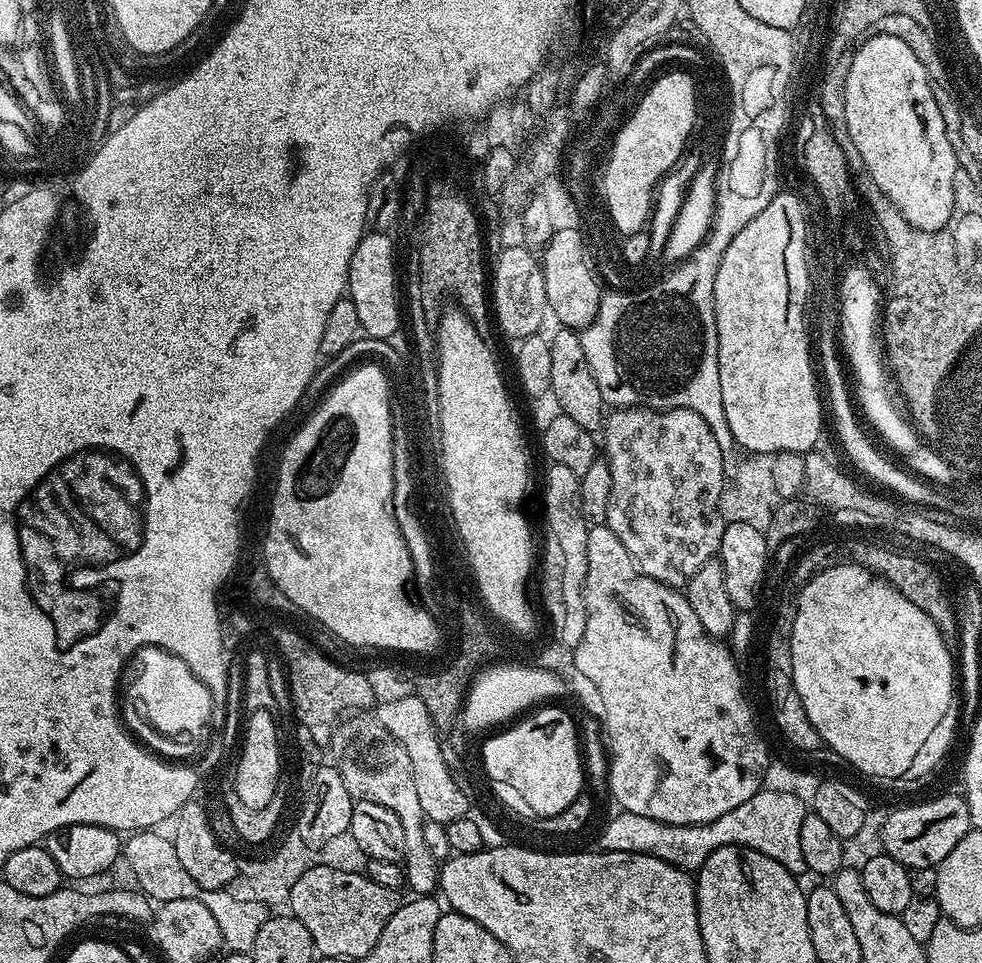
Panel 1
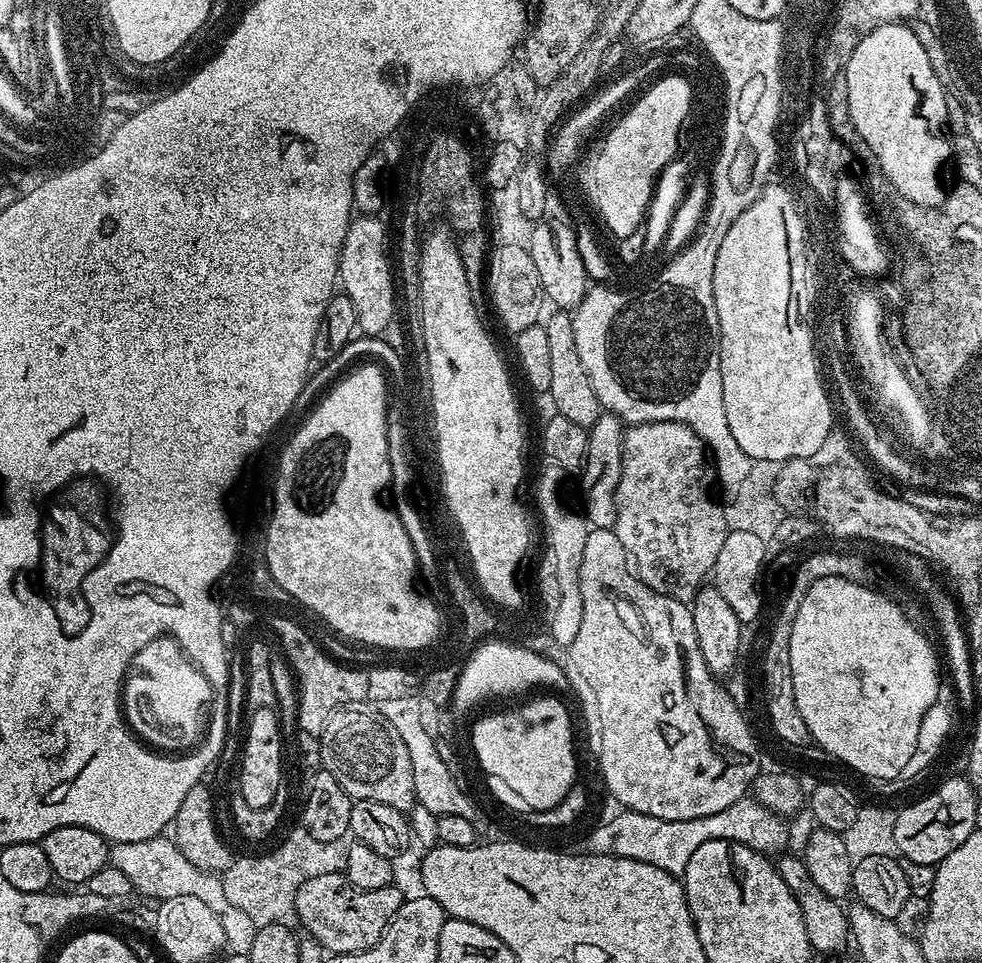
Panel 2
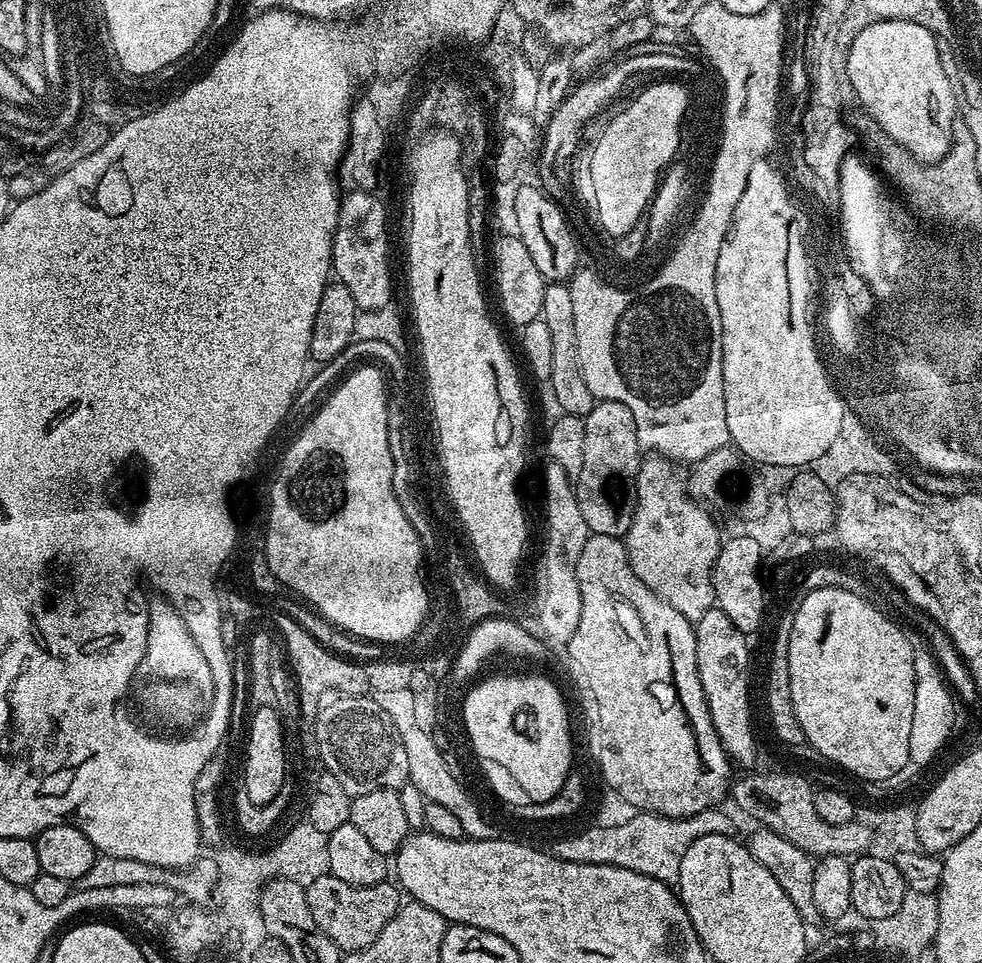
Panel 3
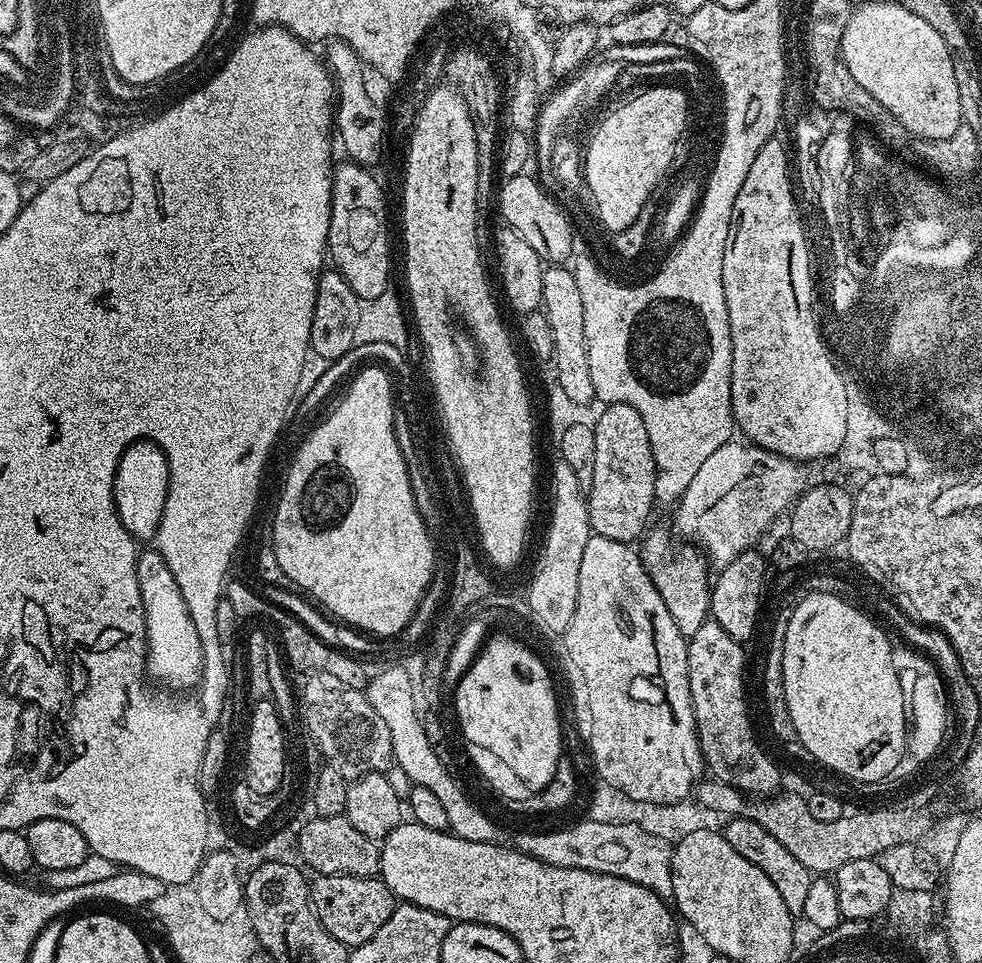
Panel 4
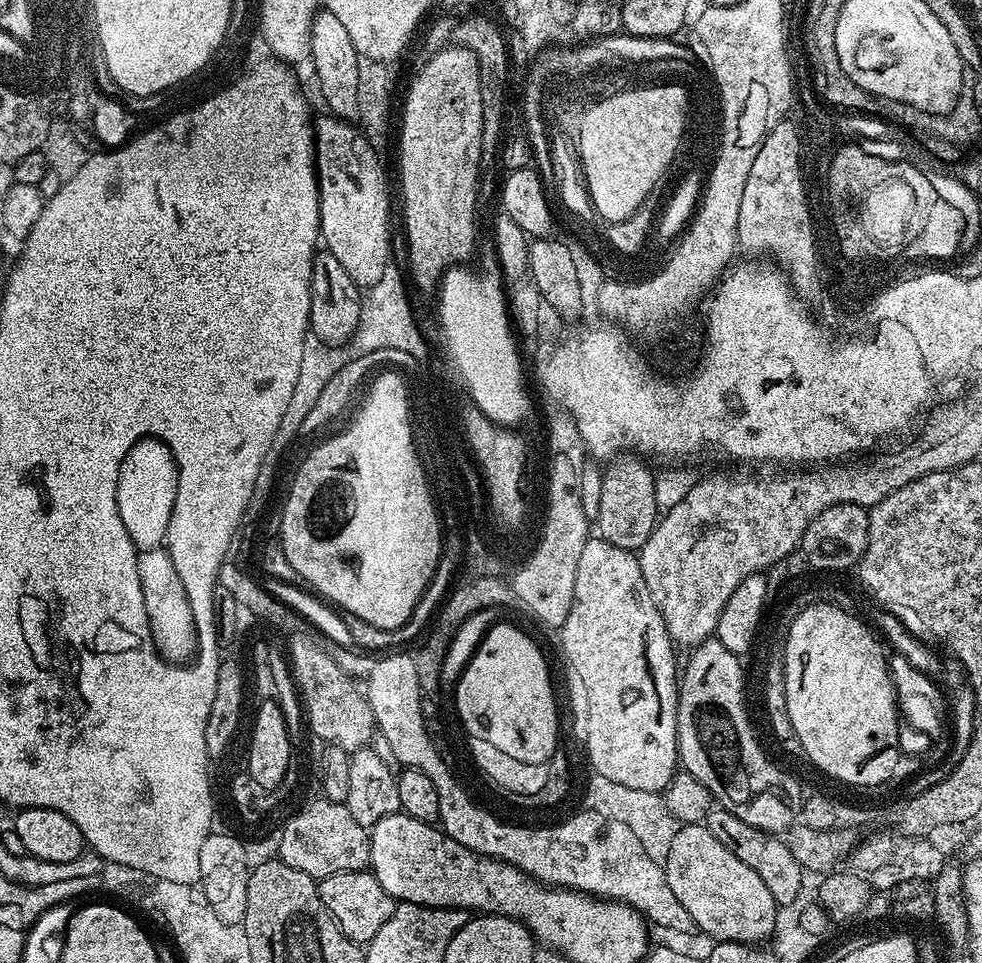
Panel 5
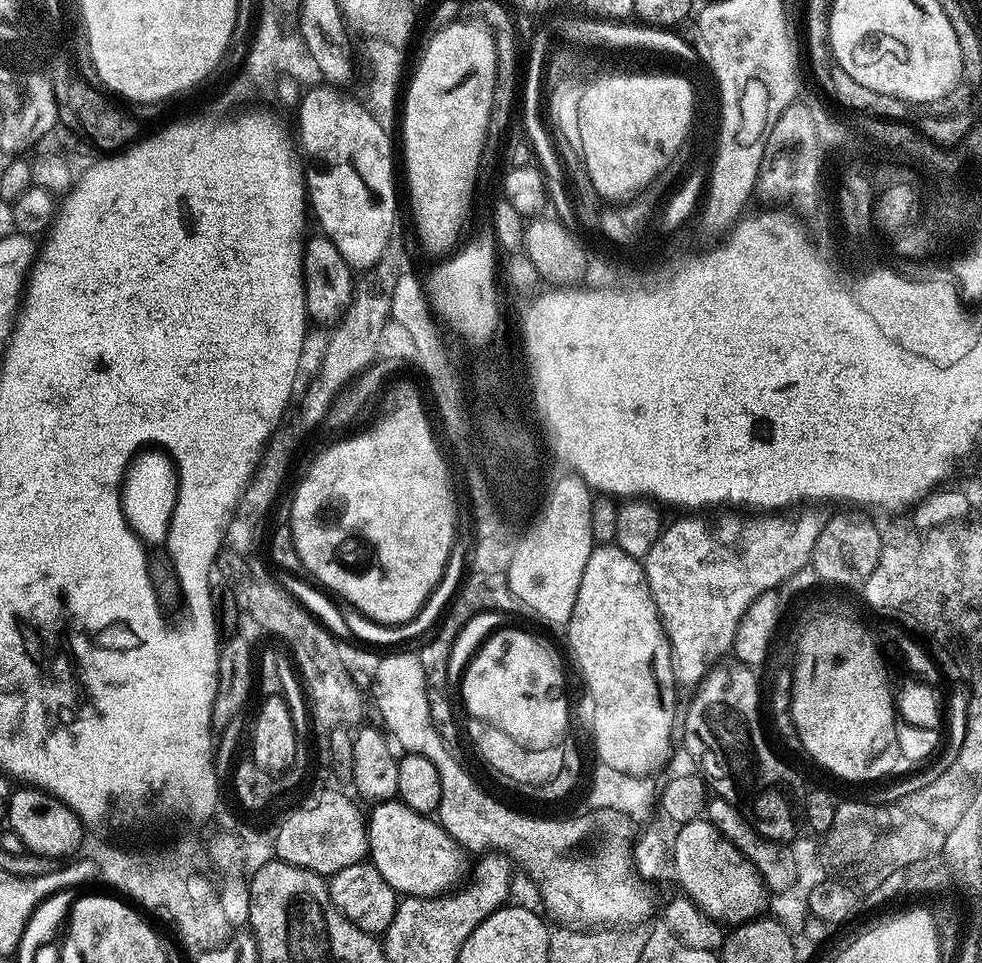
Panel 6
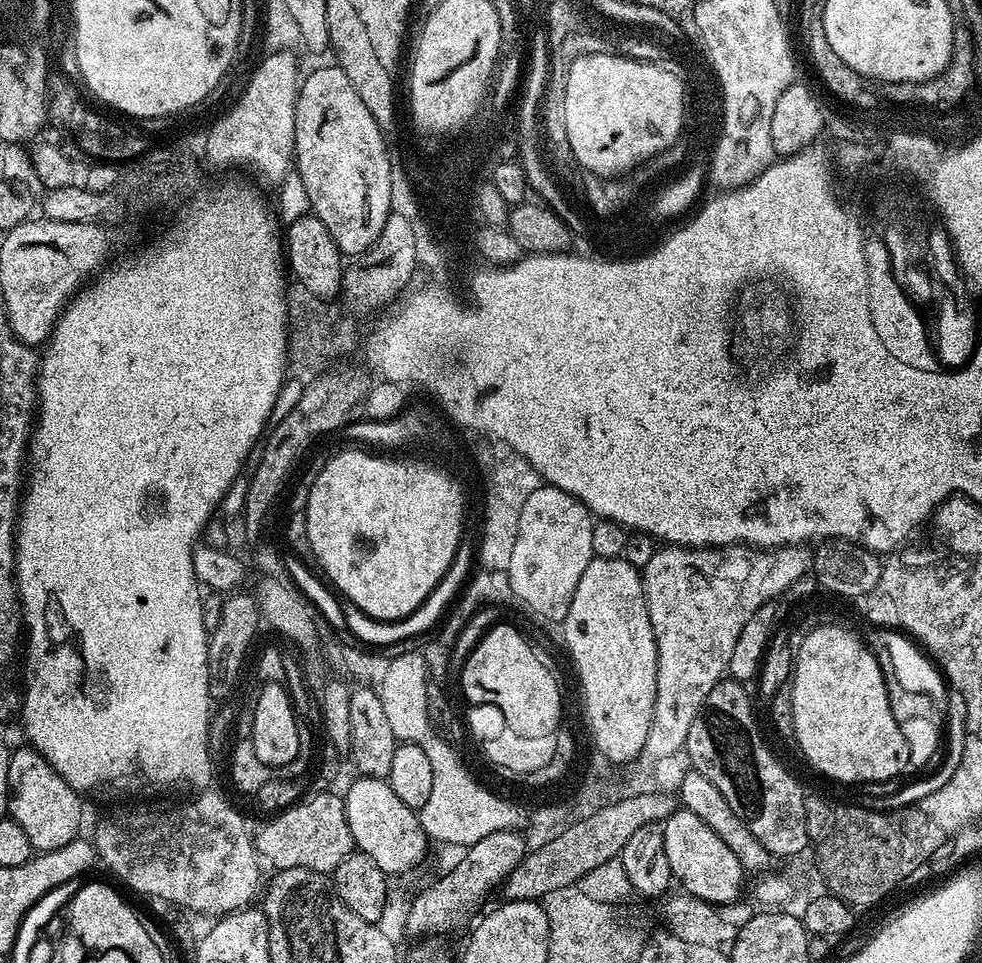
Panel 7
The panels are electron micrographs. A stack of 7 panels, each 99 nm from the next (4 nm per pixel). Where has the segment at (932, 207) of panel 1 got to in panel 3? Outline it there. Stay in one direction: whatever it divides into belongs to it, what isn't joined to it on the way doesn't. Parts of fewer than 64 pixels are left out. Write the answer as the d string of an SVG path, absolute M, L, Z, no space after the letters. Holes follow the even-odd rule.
M882 20L866 26L854 39L849 51L846 79L854 86L859 107L876 119L882 130L910 154L920 160L937 161L943 159L953 147L952 123L958 120L958 92L953 77L942 68L938 46L930 30L902 20Z

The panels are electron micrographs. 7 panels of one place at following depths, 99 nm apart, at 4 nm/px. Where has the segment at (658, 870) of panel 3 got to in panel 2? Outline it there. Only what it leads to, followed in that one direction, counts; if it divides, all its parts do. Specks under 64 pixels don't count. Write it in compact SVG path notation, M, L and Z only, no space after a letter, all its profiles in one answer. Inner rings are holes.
M745 798L734 802L734 806L726 806L726 810L718 810L718 814L706 814L706 818L690 818L689 820L654 818L650 814L625 810L617 819L612 819L605 824L597 823L595 825L596 829L588 836L587 851L597 856L621 856L622 858L634 858L638 862L650 862L650 866L658 866L658 870L666 870L671 876L680 878L683 877L694 850L698 850L698 846L702 846L702 842L733 840L735 844L741 844L755 852L765 854L783 853L787 849L784 847L788 844L788 828L784 825L784 822L786 820L783 815L760 804L755 798Z

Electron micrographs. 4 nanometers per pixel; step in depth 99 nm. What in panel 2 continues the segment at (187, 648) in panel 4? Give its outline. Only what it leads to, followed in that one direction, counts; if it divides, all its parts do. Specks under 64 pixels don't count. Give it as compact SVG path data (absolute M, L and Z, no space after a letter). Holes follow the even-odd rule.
M171 636L151 640L132 659L122 688L122 711L129 729L145 745L168 754L195 749L205 735L211 704L210 682Z

